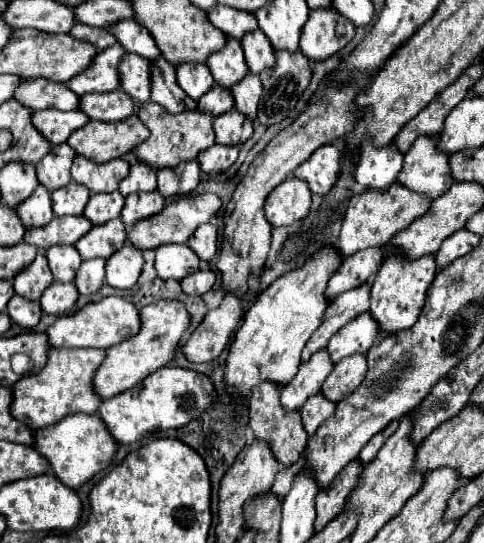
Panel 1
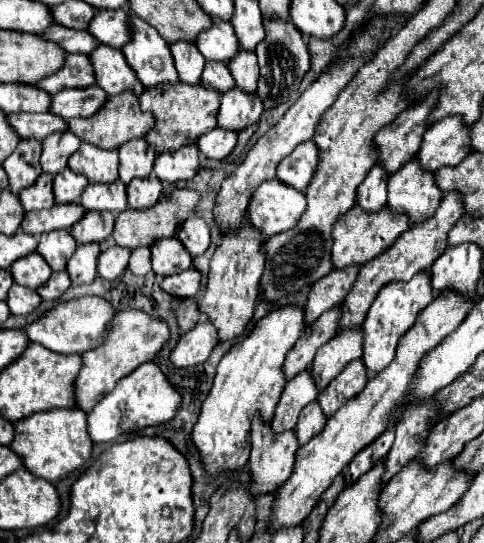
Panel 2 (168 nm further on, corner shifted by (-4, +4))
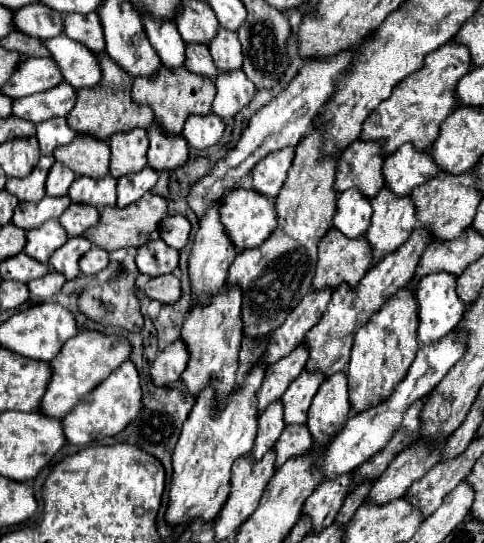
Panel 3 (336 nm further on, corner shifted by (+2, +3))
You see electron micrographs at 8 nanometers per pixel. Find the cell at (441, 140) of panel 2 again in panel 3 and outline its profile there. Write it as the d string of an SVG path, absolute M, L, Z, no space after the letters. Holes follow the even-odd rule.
M402 145L396 153L388 155L382 167L384 189L394 193L396 197L408 195L414 187L436 177L438 173L440 169L432 161L432 157L426 151L412 149L412 145Z

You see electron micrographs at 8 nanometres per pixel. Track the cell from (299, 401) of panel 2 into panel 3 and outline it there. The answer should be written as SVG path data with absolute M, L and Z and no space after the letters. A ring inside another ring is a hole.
M274 401L258 419L258 433L252 447L252 459L260 461L260 457L264 457L264 453L274 447L282 431L284 431L284 419L280 413L280 401Z

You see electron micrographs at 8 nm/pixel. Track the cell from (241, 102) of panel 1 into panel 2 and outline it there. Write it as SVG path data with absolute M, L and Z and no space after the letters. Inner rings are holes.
M240 50L238 58L230 60L228 68L230 68L230 74L236 80L238 88L242 88L244 92L256 92L260 70L258 70L256 56L252 52L242 52Z

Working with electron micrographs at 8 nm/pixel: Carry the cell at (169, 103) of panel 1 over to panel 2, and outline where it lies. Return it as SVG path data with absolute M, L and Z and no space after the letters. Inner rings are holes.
M130 14L132 24L132 42L122 48L126 52L126 60L134 72L138 72L138 80L146 84L146 88L154 88L158 84L178 84L178 72L172 60L172 52L168 42L144 20Z

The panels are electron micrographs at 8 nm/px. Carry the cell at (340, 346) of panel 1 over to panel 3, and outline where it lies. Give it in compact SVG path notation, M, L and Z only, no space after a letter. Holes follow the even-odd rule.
M300 373L286 393L282 395L282 405L284 405L284 423L294 425L294 423L306 423L306 413L310 409L312 397L316 395L316 389L324 377L316 377L316 373Z

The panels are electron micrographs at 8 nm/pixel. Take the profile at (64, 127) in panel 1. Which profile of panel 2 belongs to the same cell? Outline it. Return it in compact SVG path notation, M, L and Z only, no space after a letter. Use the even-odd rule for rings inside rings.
M16 112L16 114L10 114L8 120L22 138L44 140L48 134L54 134L54 132L64 134L68 130L68 122L62 116L52 112L44 112L44 114Z

